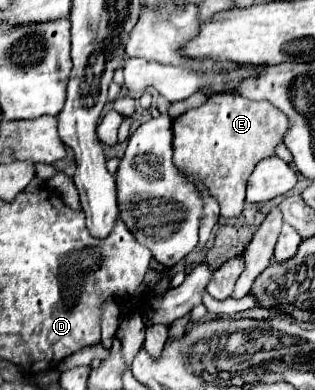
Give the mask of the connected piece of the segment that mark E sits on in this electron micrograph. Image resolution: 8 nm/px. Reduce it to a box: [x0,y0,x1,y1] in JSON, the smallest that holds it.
[173,94,289,218]

